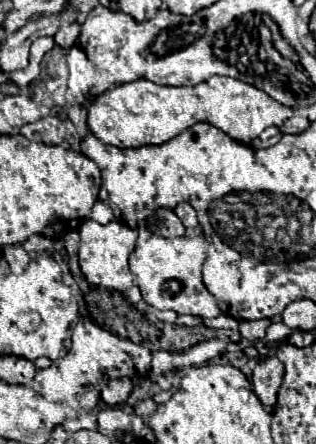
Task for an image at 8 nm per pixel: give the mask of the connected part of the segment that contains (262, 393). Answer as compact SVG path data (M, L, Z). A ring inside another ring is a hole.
M275 356L263 358L253 368L253 378L251 378L253 390L255 390L257 398L259 398L259 402L265 406L265 410L271 410L273 408L275 392L277 392L281 374L283 374L283 364Z

